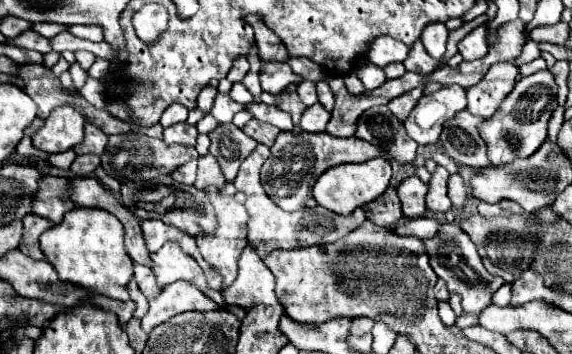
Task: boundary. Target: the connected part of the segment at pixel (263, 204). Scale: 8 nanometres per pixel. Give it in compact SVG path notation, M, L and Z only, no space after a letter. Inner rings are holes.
M258 144L254 148L254 152L242 162L238 176L234 178L234 186L236 190L246 194L246 202L244 206L248 208L248 242L250 246L256 250L256 254L260 258L268 256L270 252L278 250L278 248L306 248L306 246L318 246L318 244L326 244L332 242L332 238L342 238L350 232L354 232L366 218L366 210L358 208L356 212L348 214L348 216L340 216L336 212L330 212L322 206L314 208L312 214L302 214L302 212L284 212L280 210L264 192L262 184L260 184L260 168L262 164L268 160L270 156L270 148L264 144Z

